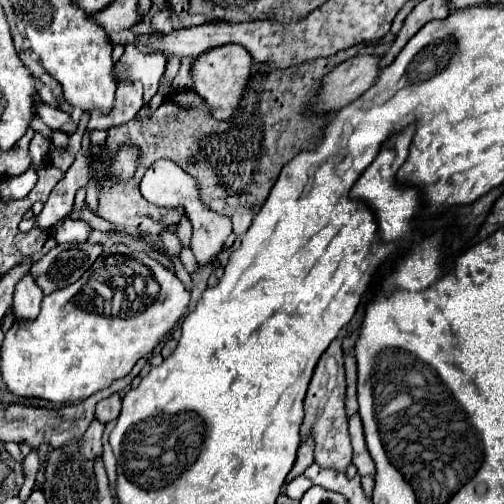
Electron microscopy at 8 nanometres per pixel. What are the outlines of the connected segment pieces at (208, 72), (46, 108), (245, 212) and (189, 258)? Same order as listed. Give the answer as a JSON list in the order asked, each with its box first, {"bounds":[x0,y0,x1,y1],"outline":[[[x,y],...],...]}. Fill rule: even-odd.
[{"bounds":[192,45,252,121],"outline":[[[240,45],[214,47],[214,49],[206,51],[204,55],[200,55],[196,59],[194,69],[192,69],[196,93],[204,101],[208,101],[208,105],[212,107],[212,115],[216,119],[220,119],[220,121],[232,121],[236,117],[236,113],[240,111],[240,105],[242,105],[250,75],[252,75],[252,57]]]},{"bounds":[38,105,78,135],"outline":[[[38,105],[38,117],[54,131],[64,131],[68,135],[72,135],[78,127],[78,123],[72,119],[70,113],[64,113],[64,111],[58,111],[50,105]]]},{"bounds":[232,209,254,235],"outline":[[[236,209],[236,213],[232,215],[232,223],[234,223],[234,233],[236,235],[244,235],[252,223],[254,211],[252,209]]]},{"bounds":[179,246,197,273],"outline":[[[182,246],[181,252],[179,255],[186,271],[188,273],[193,273],[197,267],[197,262],[195,260],[195,257],[190,249],[190,247],[184,247]]]}]

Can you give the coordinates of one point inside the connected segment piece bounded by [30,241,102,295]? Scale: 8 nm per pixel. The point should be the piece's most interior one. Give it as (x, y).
(61, 266)

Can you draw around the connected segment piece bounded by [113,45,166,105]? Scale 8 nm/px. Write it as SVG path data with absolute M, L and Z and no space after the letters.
M126 45L122 59L113 69L113 75L117 84L122 79L140 81L144 88L144 103L148 105L158 91L158 83L164 73L164 67L166 67L166 59L162 53L144 55L136 45Z

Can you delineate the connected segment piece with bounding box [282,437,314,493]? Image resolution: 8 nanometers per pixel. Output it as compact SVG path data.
M310 437L310 439L306 439L306 441L300 445L296 465L294 465L294 467L292 467L292 471L288 473L286 483L284 483L284 487L282 487L282 493L284 493L286 485L288 485L292 479L296 479L298 475L302 475L302 473L312 465L312 463L314 463L314 441L312 441L312 437Z

